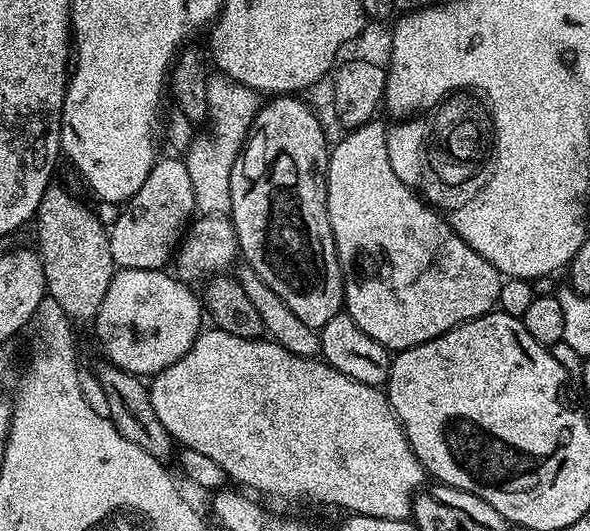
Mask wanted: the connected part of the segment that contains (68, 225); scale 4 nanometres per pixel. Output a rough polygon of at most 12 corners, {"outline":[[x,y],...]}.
{"outline":[[50,184],[35,215],[45,289],[92,323],[115,273],[92,205]]}

